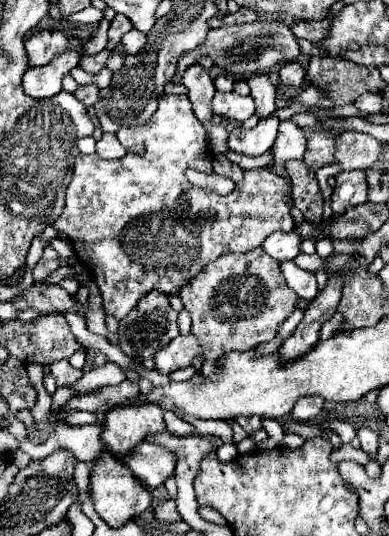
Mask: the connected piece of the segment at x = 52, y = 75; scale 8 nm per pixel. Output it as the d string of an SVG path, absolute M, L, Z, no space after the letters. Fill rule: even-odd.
M73 37L73 41L77 41L77 49L57 55L53 61L49 61L43 67L29 67L25 71L25 75L23 75L25 95L29 95L33 99L43 99L43 97L53 97L61 91L63 75L79 65L81 41L77 37Z

